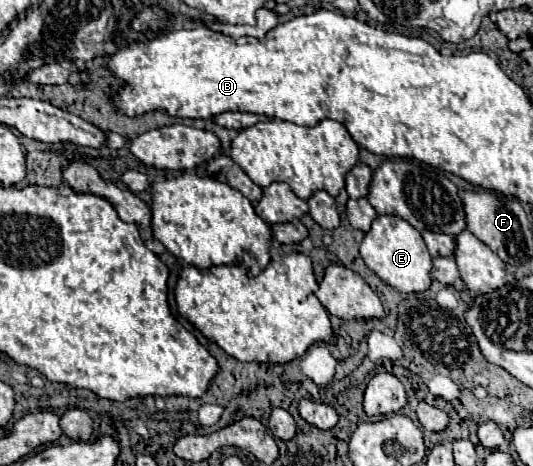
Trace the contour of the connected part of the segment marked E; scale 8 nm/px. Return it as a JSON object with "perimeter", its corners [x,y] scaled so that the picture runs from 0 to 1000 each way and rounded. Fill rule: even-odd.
{"perimeter":[[[707,464],[700,489],[685,502],[677,519],[677,549],[689,575],[696,575],[719,605],[726,605],[756,631],[797,627],[809,614],[812,554],[797,532],[790,502],[749,464]]]}

